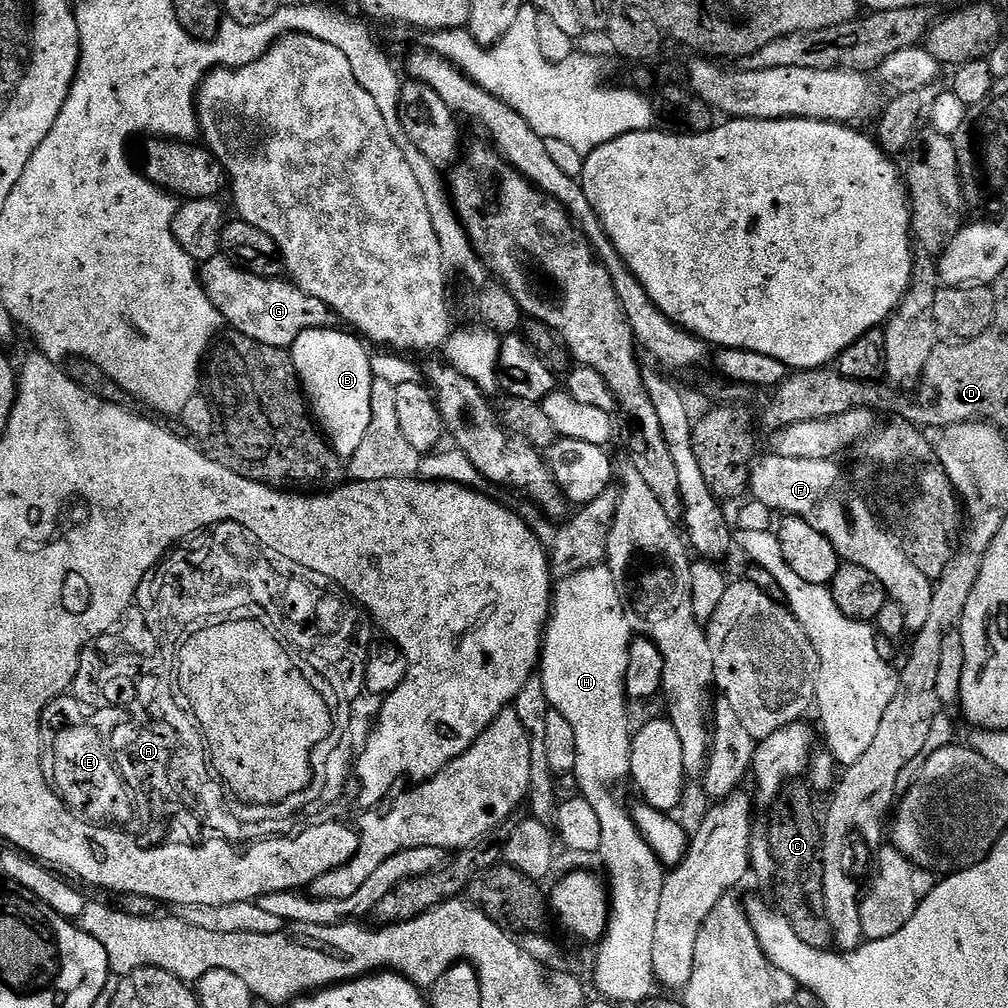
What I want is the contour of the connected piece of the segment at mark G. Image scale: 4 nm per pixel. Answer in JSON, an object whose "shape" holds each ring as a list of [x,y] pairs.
{"shape":[[[223,254],[203,261],[198,271],[206,290],[206,298],[214,302],[221,321],[227,327],[229,324],[232,332],[254,338],[254,342],[266,342],[266,346],[291,349],[298,334],[306,330],[331,328],[337,323],[336,313],[326,306],[326,302],[322,302],[322,298],[306,294],[299,286],[284,278],[271,280],[250,274]]]}

